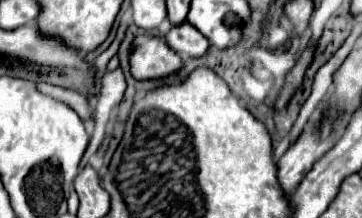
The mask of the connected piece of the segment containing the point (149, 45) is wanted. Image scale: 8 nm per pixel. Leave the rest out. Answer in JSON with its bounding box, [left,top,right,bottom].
[130,36,184,80]

